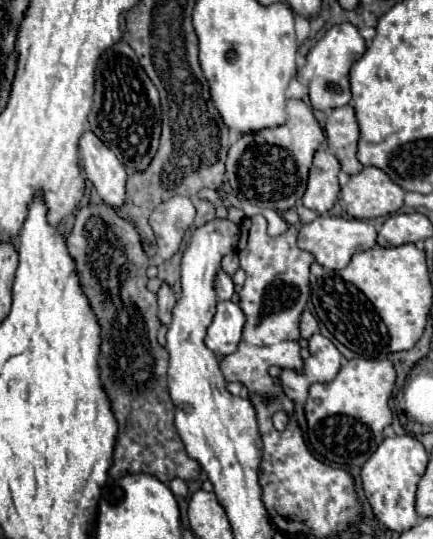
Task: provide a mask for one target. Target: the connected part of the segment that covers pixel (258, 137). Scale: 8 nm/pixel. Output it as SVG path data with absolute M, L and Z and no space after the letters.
M287 100L287 122L277 128L263 128L259 132L247 132L239 136L229 150L227 180L231 190L259 208L273 208L283 212L295 208L297 200L305 194L307 174L315 150L325 140L313 110L303 100Z

